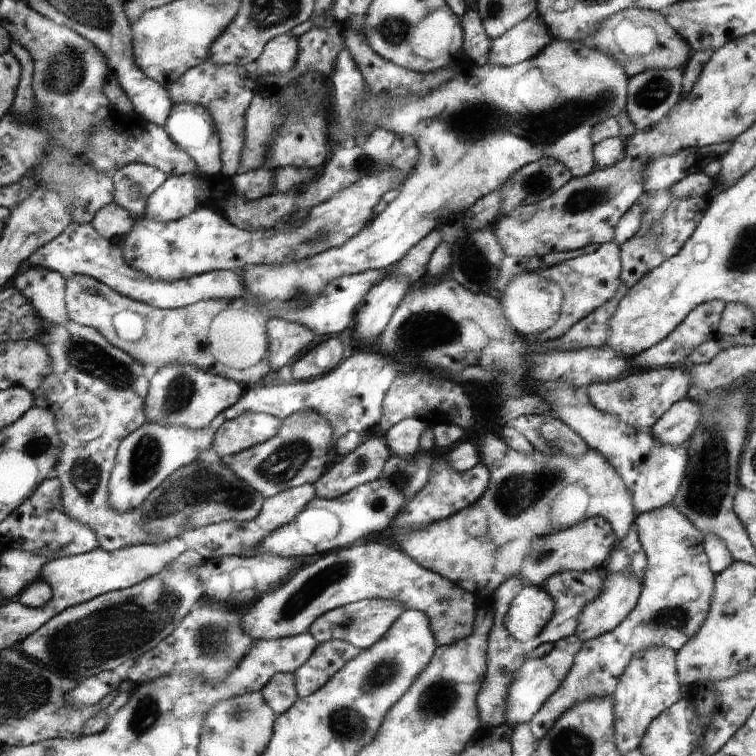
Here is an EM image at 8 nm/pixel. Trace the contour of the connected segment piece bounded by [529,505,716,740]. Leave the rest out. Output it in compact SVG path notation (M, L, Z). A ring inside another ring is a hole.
M670 505L641 513L634 530L648 560L637 608L616 629L583 642L560 688L529 722L536 740L544 737L576 702L613 696L622 673L634 658L658 646L675 651L684 648L708 620L716 592L716 574L709 566L702 532L676 506Z

